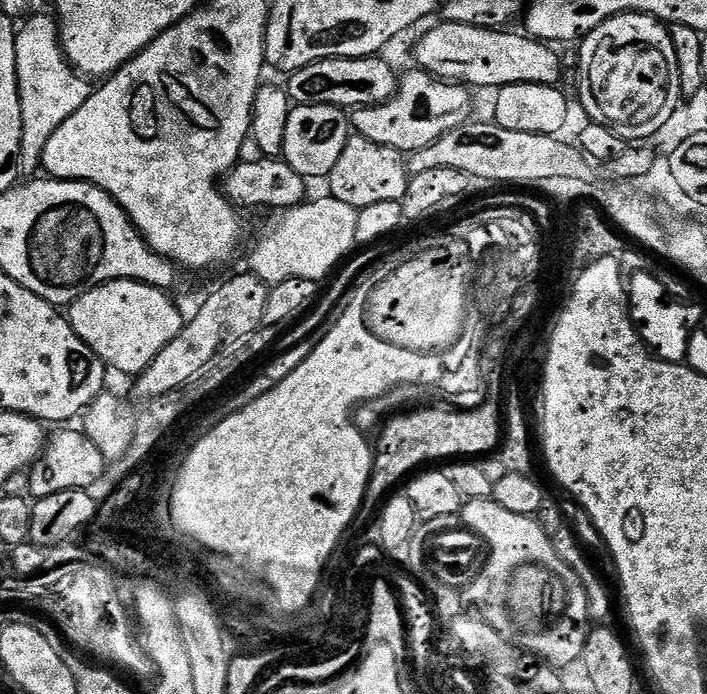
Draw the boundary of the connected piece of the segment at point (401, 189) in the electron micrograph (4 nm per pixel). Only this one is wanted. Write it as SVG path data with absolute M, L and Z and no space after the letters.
M351 135L346 142L346 150L342 150L338 162L334 162L334 170L326 177L327 195L357 210L366 206L374 206L378 202L403 201L410 173L405 153L394 150L390 146L378 146L378 142L370 142L370 138Z

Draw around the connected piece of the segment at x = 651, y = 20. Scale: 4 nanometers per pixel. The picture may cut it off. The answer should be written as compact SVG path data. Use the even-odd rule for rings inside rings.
M627 12L602 22L579 41L580 47L580 104L587 119L606 126L626 142L648 142L662 130L662 125L682 102L678 58L674 54L671 31L653 16Z

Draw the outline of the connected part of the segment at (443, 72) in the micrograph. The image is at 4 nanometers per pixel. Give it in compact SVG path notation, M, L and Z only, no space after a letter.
M442 22L426 38L422 38L422 42L418 42L414 60L423 71L432 73L438 80L471 86L473 89L499 90L508 84L559 85L560 56L552 49L555 47L527 34L519 36L512 31Z

